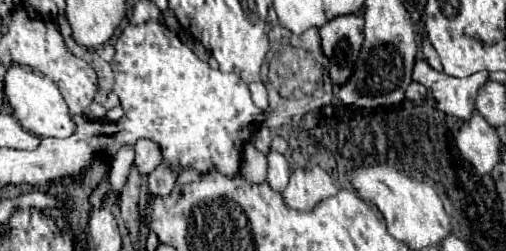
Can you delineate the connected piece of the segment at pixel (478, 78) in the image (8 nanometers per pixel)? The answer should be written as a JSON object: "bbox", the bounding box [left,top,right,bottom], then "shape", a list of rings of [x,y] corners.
{"bbox":[414,60,490,122],"shape":[[[418,60],[414,66],[414,80],[432,90],[436,104],[442,112],[468,122],[476,110],[478,88],[488,80],[490,72],[476,72],[468,78],[452,78],[444,72],[436,72],[424,60]]]}

